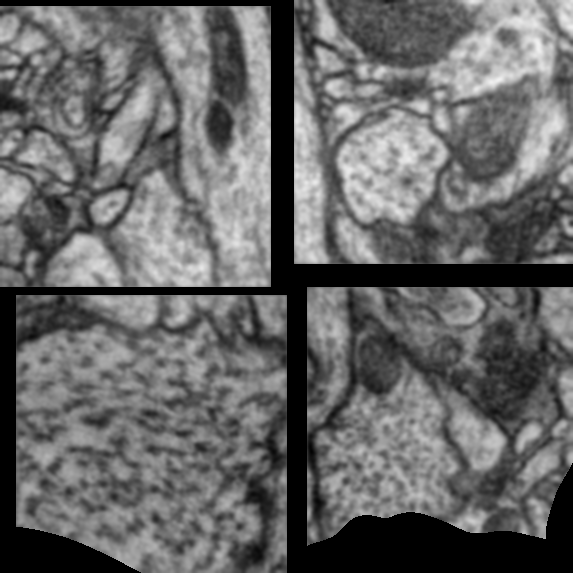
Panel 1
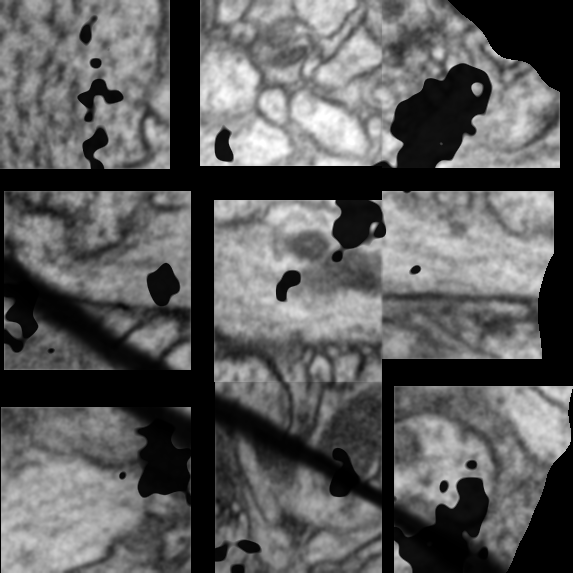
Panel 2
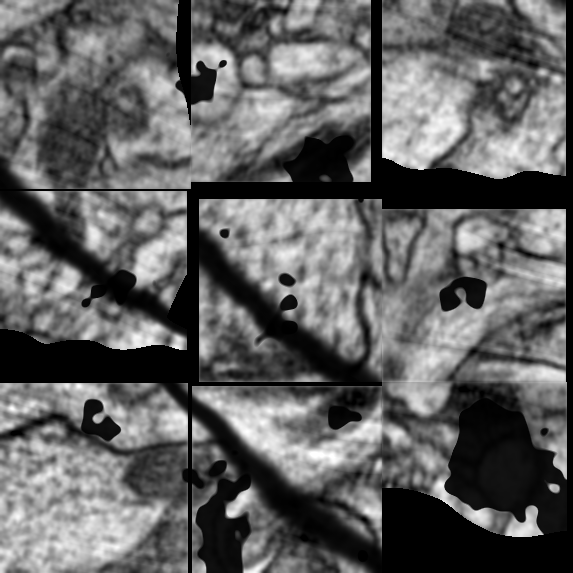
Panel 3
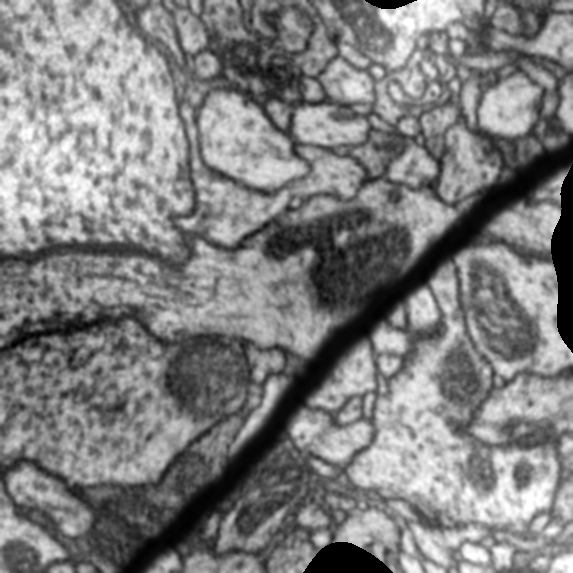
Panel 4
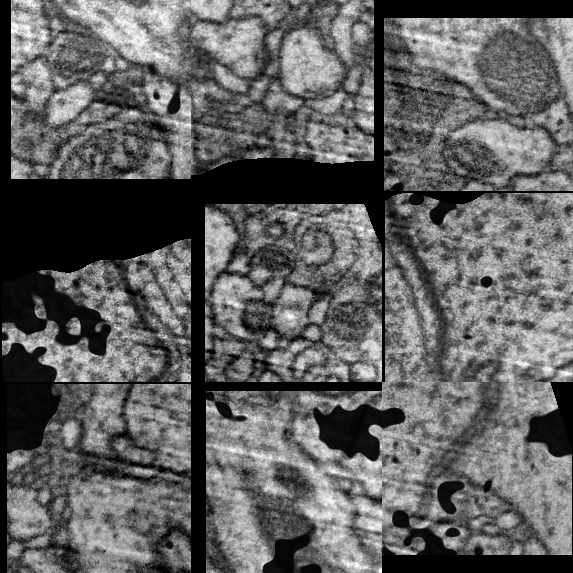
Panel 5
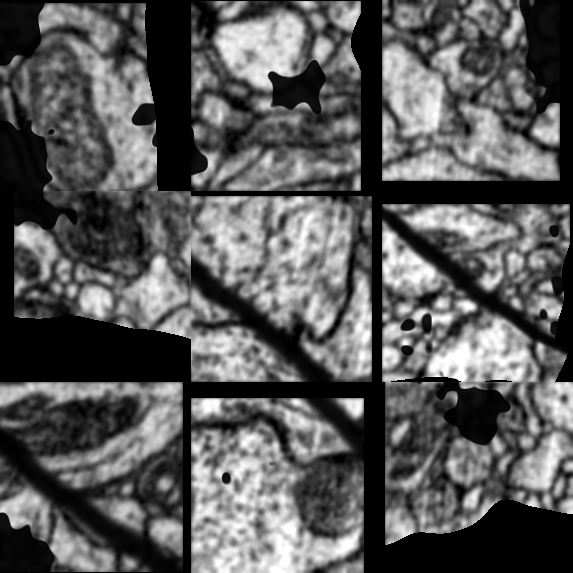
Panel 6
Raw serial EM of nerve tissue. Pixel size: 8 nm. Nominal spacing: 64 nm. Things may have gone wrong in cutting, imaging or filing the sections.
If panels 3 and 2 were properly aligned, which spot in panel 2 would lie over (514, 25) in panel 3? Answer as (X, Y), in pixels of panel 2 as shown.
(227, 452)

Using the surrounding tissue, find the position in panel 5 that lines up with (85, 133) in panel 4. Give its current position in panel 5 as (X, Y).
(528, 264)

